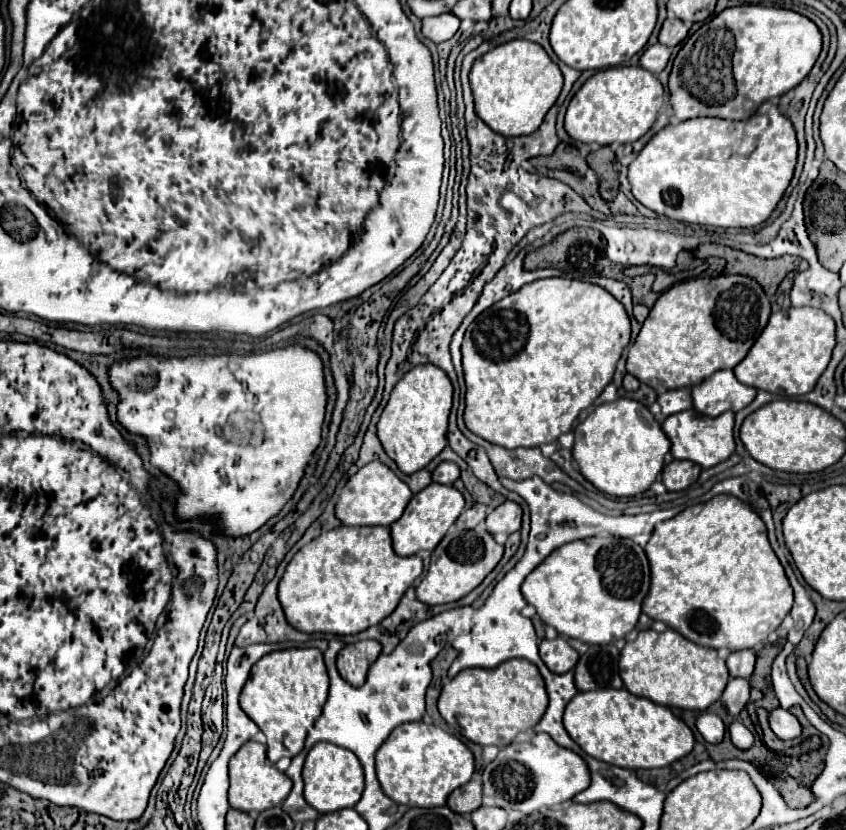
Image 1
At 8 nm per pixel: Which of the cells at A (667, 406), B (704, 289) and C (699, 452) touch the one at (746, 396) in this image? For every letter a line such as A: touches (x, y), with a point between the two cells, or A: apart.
A: touches (692, 397)
B: touches (711, 375)
C: touches (712, 416)

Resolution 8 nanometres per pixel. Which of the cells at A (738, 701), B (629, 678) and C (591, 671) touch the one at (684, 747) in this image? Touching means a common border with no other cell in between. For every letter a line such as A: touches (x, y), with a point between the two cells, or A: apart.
A: apart
B: touches (646, 697)
C: touches (600, 688)

